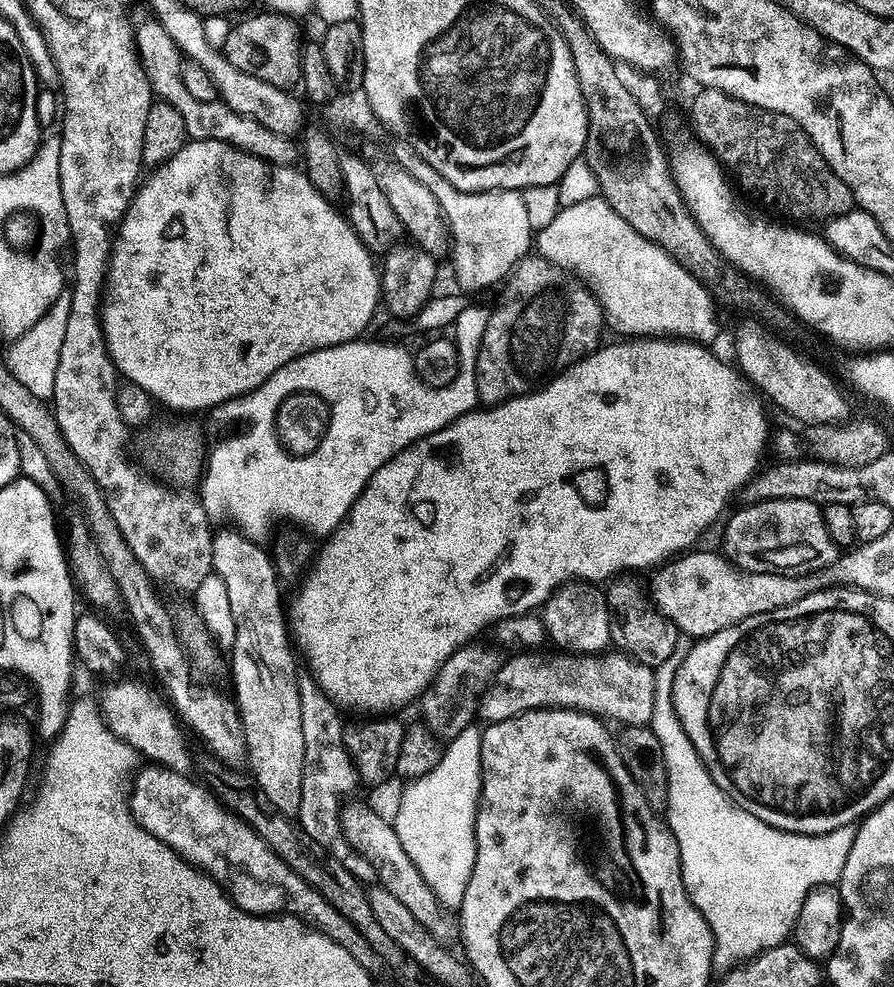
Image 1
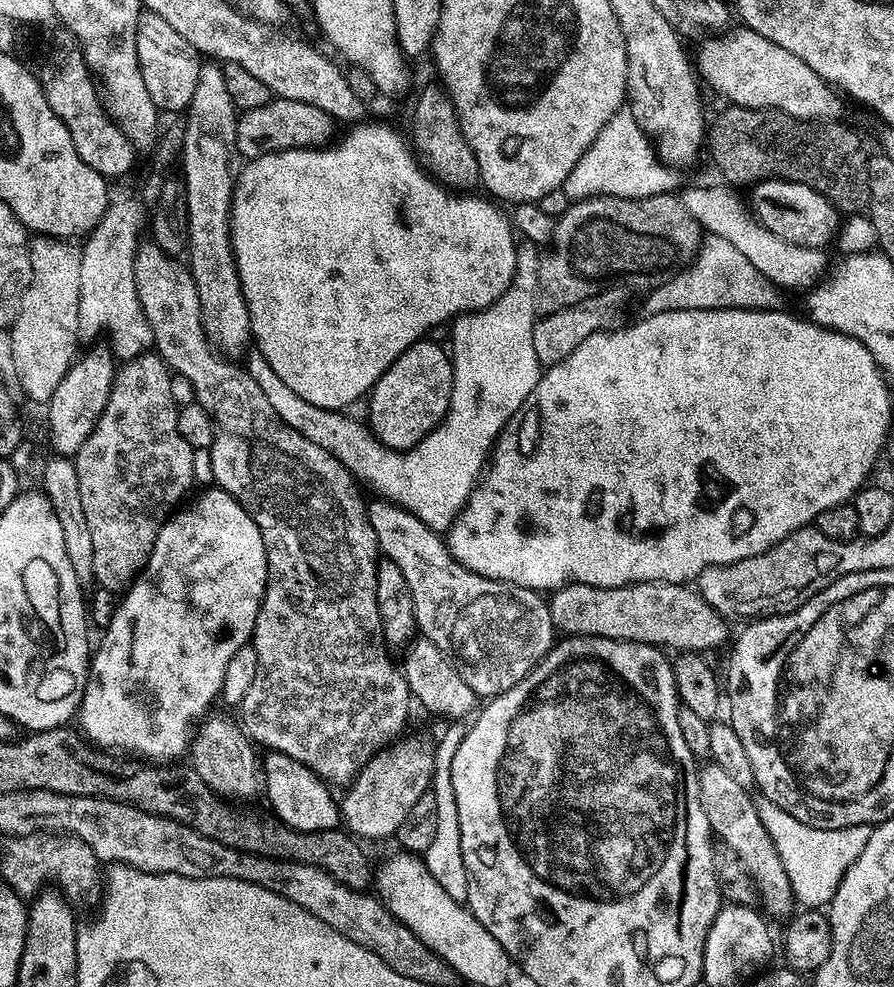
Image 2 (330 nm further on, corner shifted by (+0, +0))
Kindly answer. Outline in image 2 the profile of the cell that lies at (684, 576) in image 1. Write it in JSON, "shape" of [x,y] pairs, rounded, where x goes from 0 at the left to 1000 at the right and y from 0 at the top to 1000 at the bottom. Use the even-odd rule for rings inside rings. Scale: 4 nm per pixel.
{"shape":[[[735,590],[701,592],[695,596],[670,596],[638,591],[621,597],[616,604],[612,613],[619,637],[640,646],[705,648],[742,655],[744,658],[787,659],[783,657],[796,657],[814,642],[811,627],[802,623],[781,600],[765,592]]]}

